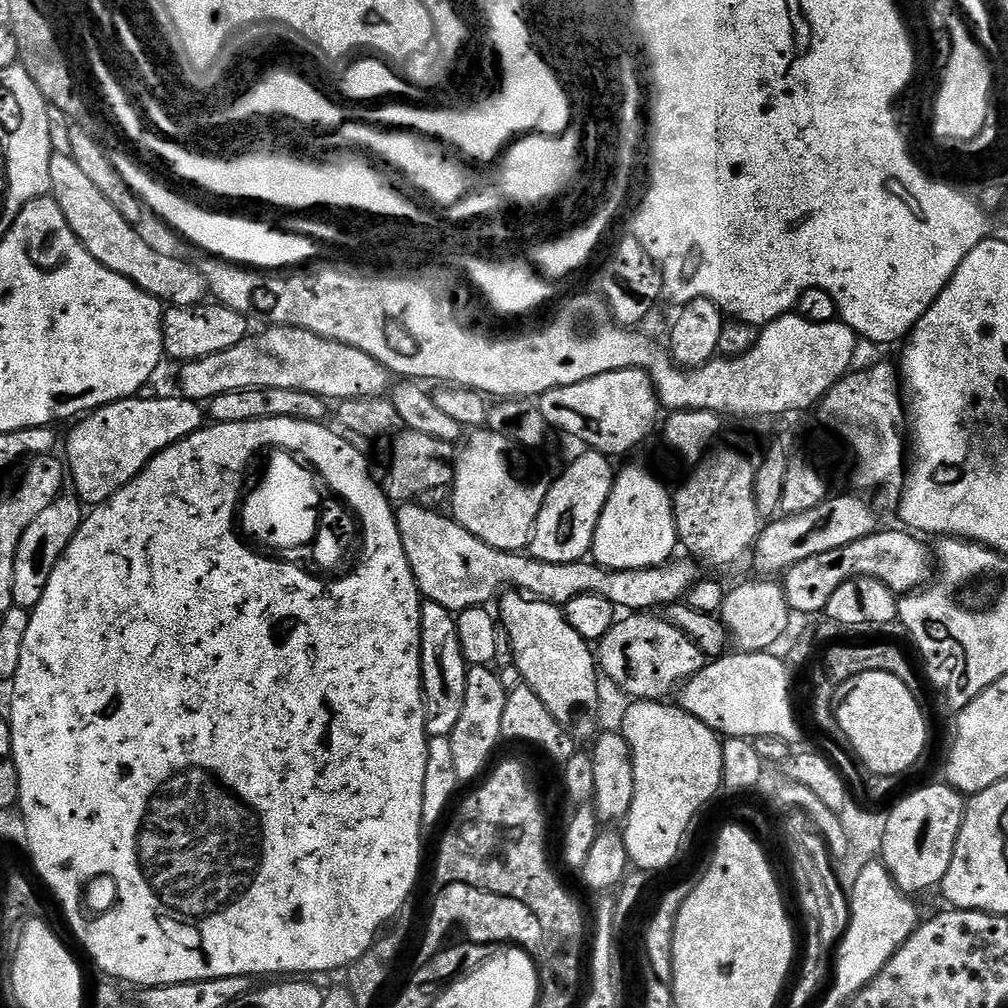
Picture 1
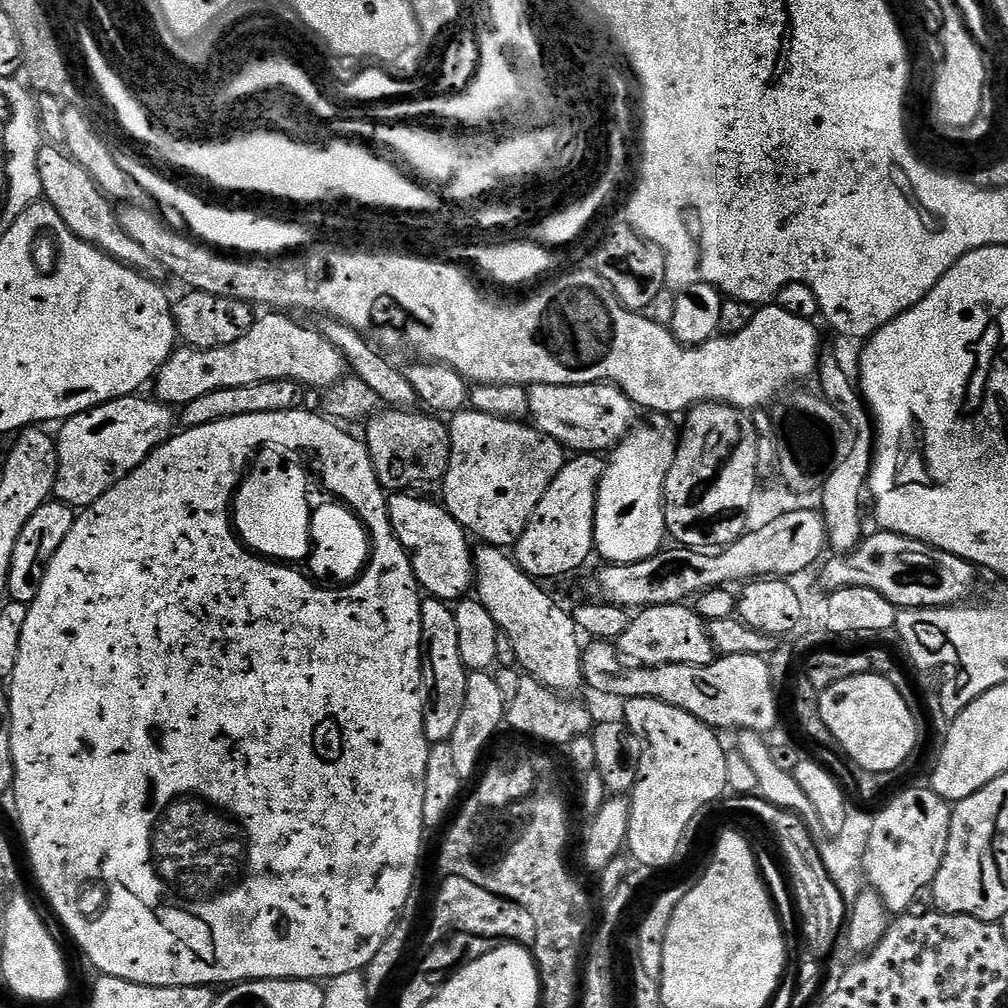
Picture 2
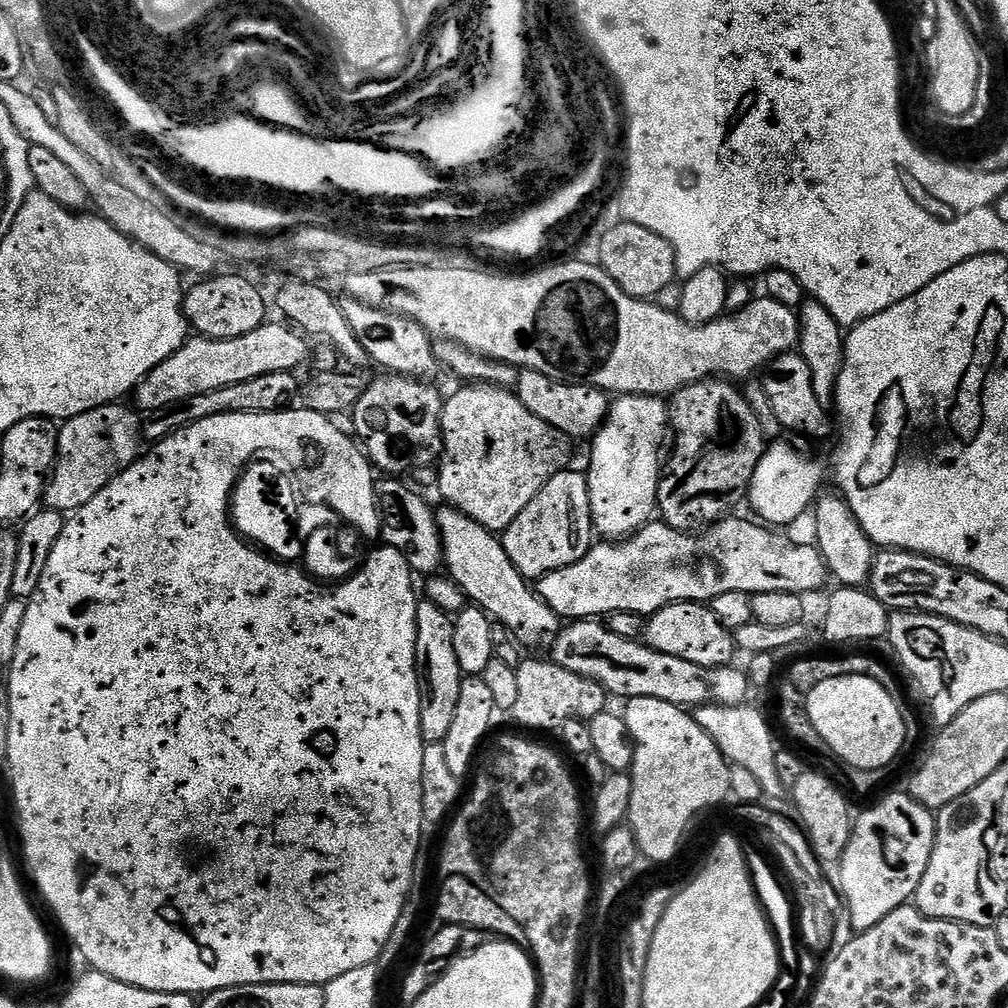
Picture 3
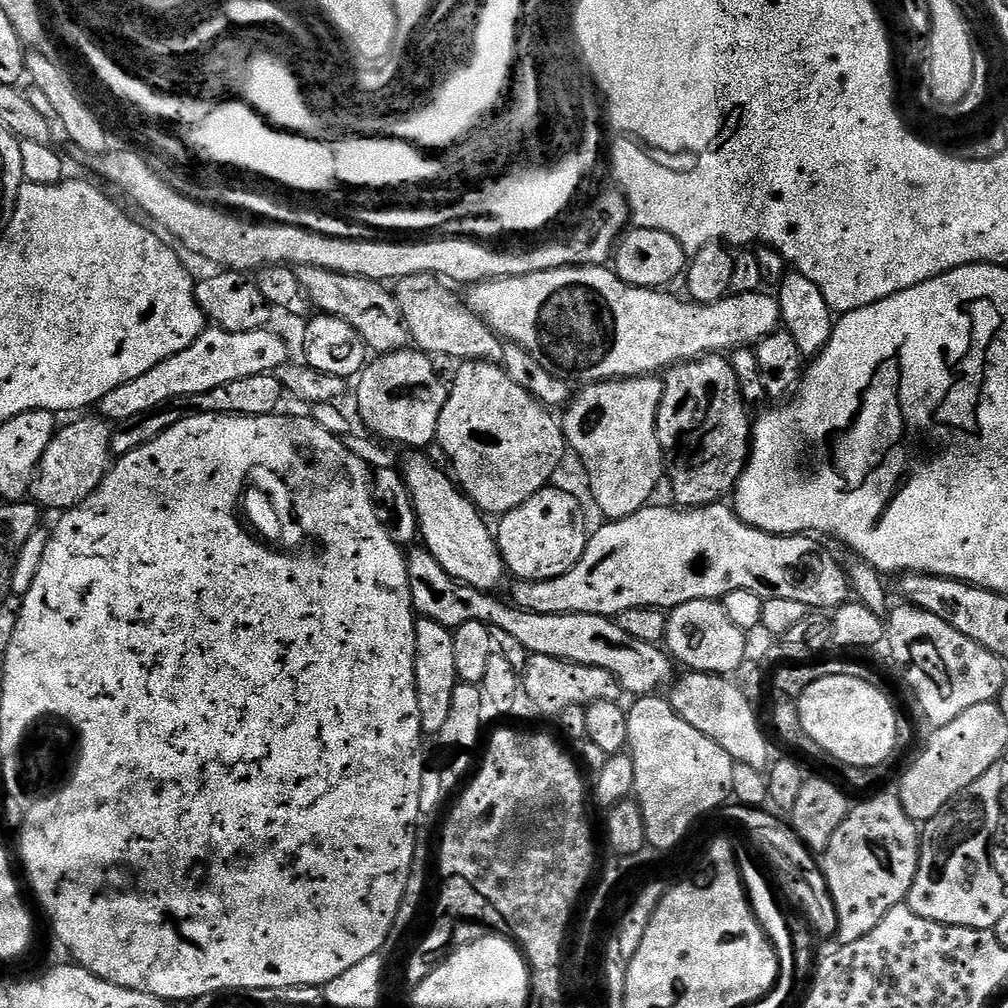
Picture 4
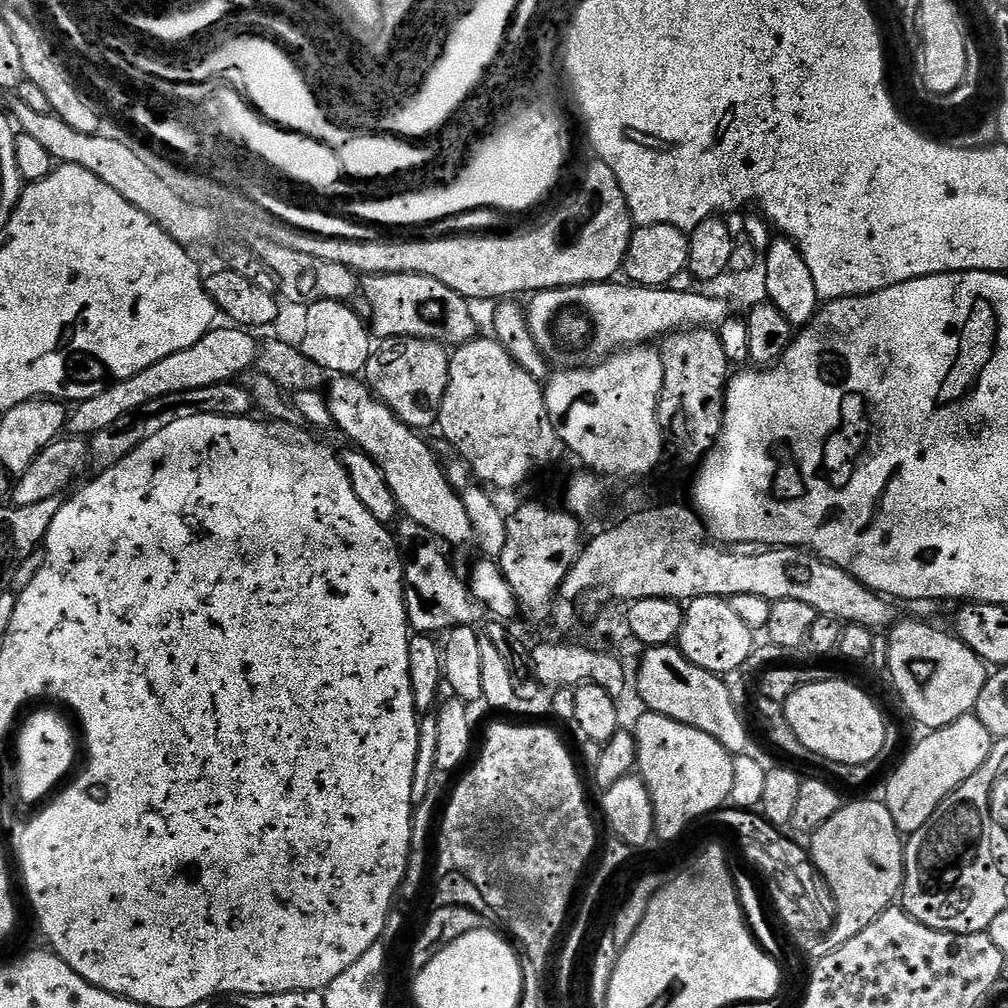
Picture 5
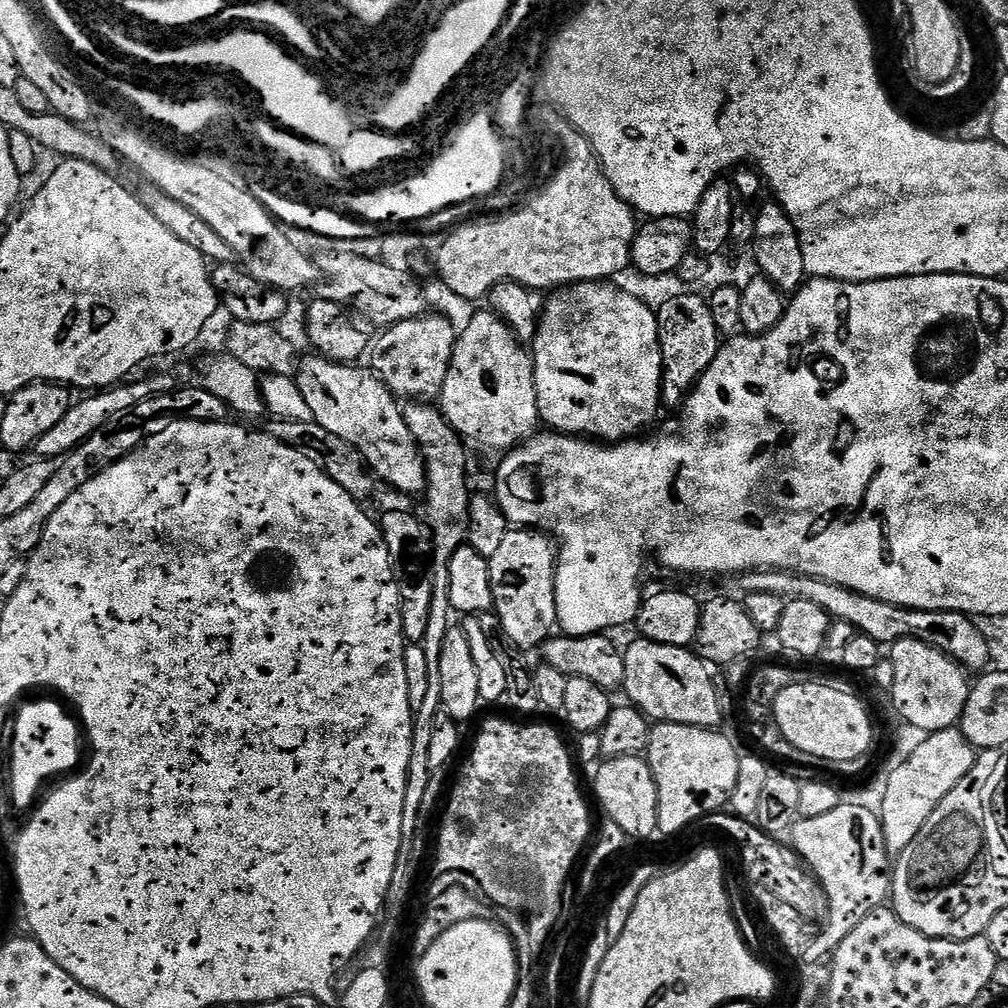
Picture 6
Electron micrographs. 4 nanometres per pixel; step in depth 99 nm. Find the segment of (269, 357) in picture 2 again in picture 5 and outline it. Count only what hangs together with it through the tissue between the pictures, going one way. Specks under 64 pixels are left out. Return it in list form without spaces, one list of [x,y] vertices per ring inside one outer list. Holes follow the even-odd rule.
[[[239,326],[220,327],[213,327],[212,331],[194,342],[194,346],[178,350],[178,354],[170,354],[170,358],[162,358],[162,362],[154,362],[154,366],[146,366],[146,370],[134,374],[129,380],[109,383],[102,394],[94,394],[94,398],[79,401],[71,409],[67,431],[76,438],[90,438],[98,434],[98,430],[106,430],[106,426],[118,422],[118,418],[129,416],[134,410],[146,406],[146,402],[154,402],[166,394],[198,390],[240,378],[251,364],[253,367],[257,363],[258,340],[256,344],[252,337],[255,335]]]

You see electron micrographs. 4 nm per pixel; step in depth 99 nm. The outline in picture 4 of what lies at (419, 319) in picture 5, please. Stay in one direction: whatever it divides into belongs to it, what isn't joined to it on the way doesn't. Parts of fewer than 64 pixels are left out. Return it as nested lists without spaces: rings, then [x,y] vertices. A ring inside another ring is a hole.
[[[431,274],[403,276],[395,281],[396,305],[400,308],[400,317],[404,319],[411,343],[433,358],[449,356],[455,362],[485,360],[503,365],[505,341],[451,290],[443,279]]]

